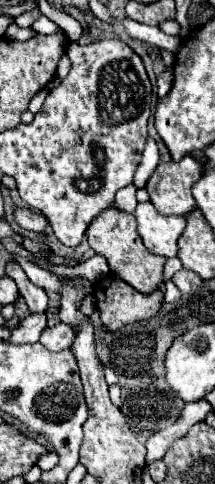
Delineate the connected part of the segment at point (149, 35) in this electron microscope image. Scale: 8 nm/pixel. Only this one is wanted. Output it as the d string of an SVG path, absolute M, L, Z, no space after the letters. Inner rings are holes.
M130 18L124 20L124 26L126 26L126 32L132 36L132 38L138 38L142 42L150 42L162 50L168 50L172 54L178 52L180 48L180 38L172 38L172 36L166 36L162 30L158 30L158 26L146 26L146 24L138 24Z

